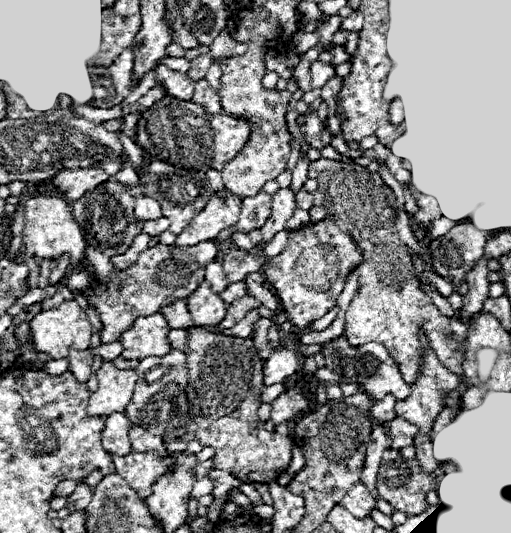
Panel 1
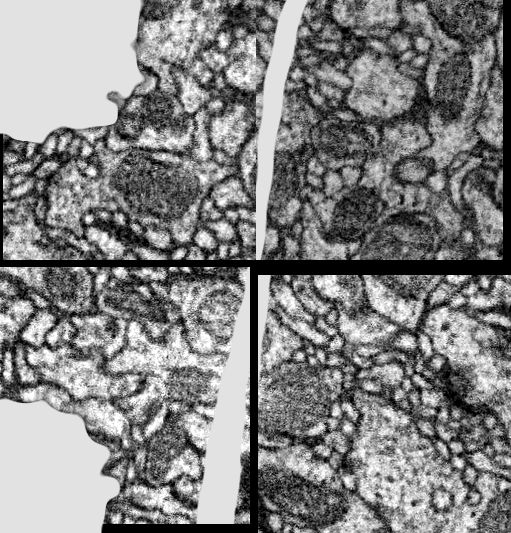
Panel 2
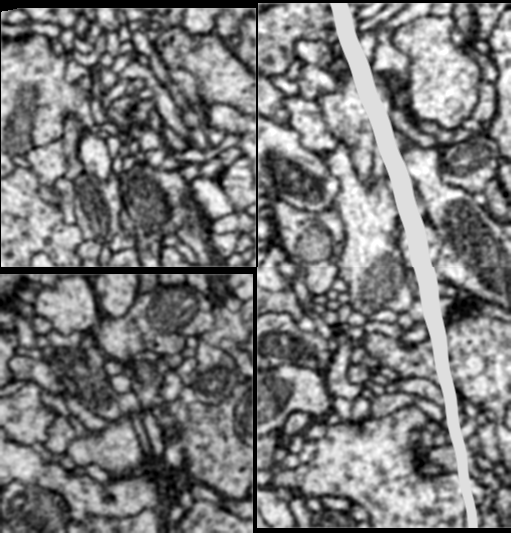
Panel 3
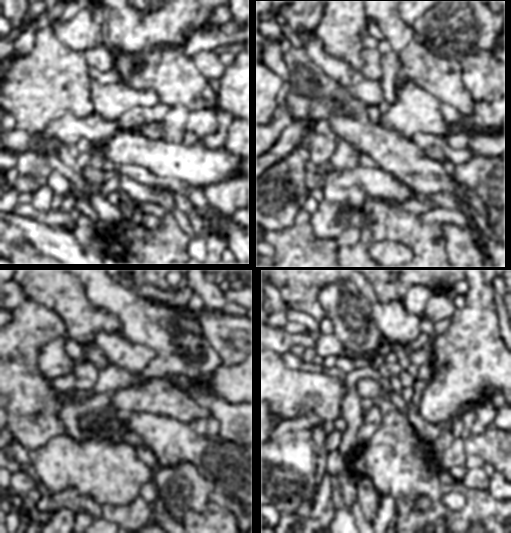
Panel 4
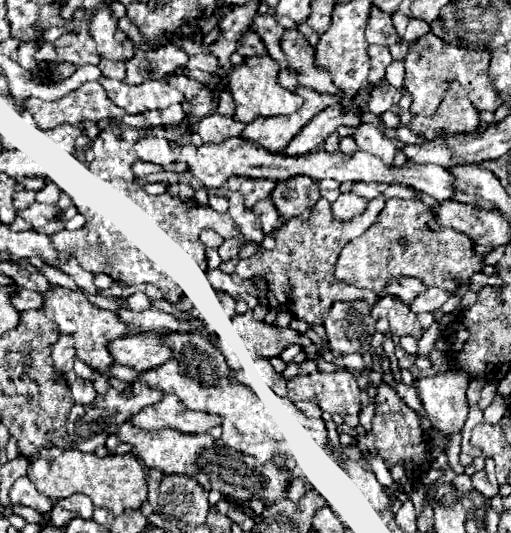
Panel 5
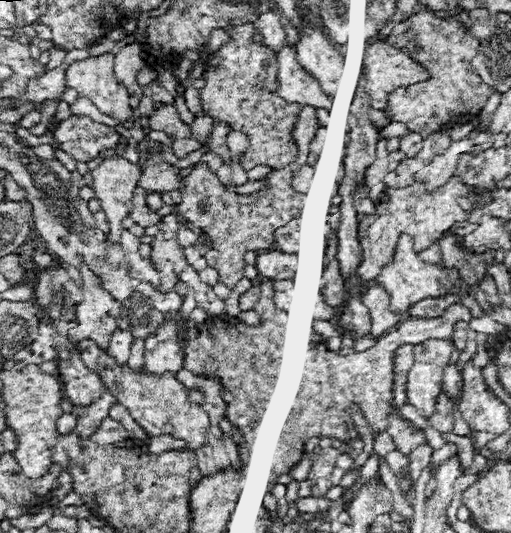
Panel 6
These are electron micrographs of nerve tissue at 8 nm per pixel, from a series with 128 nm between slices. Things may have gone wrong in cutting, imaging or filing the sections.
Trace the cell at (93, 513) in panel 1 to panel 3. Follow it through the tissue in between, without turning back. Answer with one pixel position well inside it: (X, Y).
(16, 86)

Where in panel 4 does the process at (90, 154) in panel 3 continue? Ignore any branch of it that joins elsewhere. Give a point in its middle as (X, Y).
(197, 166)

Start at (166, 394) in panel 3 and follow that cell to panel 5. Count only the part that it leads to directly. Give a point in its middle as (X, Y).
(369, 139)

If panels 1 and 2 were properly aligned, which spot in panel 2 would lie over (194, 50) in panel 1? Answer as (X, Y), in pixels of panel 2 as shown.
(493, 295)

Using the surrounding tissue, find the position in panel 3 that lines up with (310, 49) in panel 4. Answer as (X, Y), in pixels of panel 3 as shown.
(43, 370)

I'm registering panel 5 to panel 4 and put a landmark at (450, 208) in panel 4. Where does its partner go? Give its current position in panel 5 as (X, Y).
(470, 195)

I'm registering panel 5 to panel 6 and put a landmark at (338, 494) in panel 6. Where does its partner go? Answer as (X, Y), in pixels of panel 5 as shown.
(21, 196)

